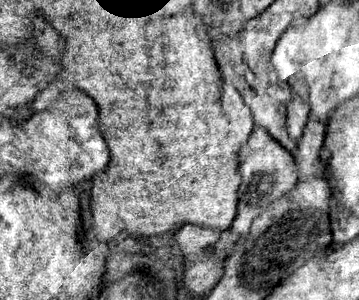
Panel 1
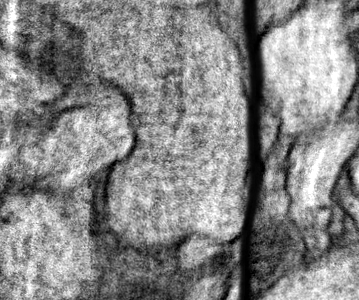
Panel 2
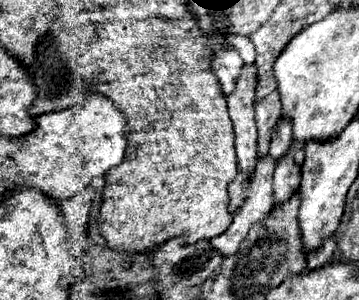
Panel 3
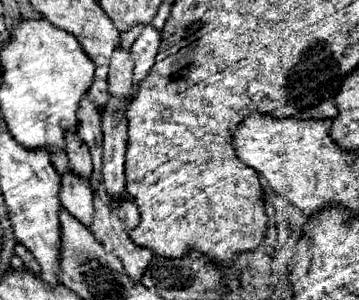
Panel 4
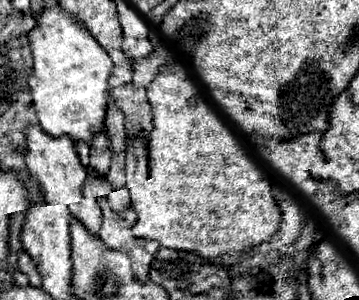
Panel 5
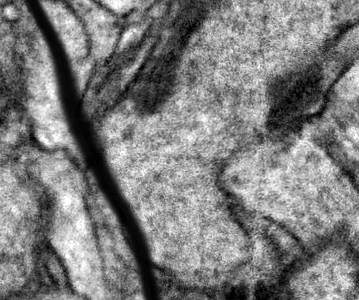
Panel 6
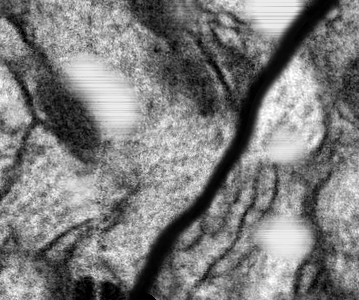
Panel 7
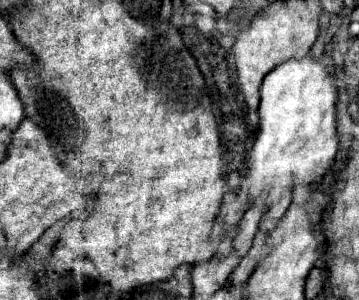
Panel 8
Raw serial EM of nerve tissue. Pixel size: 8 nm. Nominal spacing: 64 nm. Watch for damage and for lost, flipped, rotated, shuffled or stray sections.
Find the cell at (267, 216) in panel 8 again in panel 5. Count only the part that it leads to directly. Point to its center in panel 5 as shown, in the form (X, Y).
(100, 158)

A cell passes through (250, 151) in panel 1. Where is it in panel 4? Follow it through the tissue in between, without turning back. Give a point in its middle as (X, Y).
(110, 226)

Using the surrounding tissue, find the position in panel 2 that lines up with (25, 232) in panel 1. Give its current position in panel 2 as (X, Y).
(37, 225)

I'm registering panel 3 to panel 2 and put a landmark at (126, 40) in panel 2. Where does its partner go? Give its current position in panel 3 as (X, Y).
(107, 43)

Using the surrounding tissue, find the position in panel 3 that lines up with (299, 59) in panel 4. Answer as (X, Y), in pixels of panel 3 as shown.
(63, 55)

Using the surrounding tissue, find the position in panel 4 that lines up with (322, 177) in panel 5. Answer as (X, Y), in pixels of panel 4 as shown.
(356, 158)

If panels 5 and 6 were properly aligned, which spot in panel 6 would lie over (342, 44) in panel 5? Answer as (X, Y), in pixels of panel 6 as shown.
(334, 41)

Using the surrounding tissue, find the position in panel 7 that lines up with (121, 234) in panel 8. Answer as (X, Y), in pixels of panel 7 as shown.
(144, 245)

